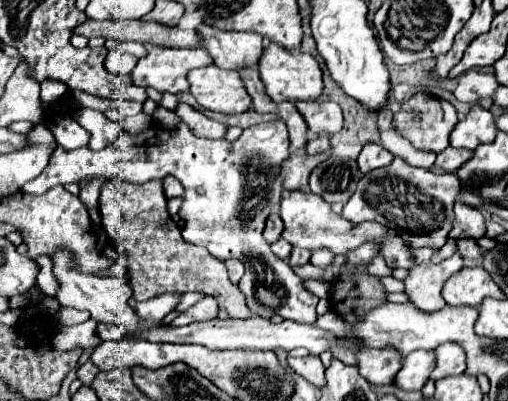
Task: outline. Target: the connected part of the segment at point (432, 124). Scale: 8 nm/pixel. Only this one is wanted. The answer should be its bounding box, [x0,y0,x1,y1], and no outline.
[394,94,458,154]

